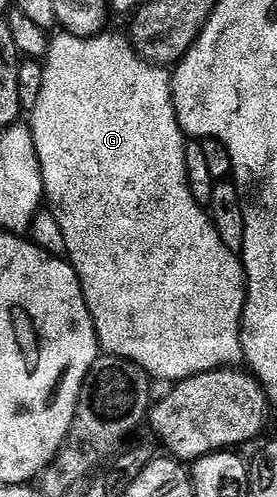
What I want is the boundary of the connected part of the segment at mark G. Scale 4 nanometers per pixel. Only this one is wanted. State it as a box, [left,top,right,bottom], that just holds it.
[30,32,246,384]

